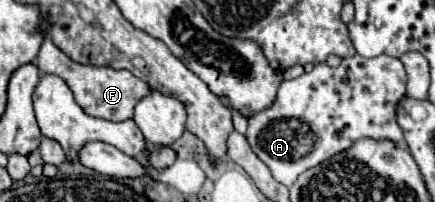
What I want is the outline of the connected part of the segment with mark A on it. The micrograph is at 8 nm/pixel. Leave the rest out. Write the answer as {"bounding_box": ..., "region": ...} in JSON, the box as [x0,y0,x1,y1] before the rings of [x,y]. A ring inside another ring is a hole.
{"bounding_box":[246,54,406,186],"region":[[[354,54],[344,58],[338,68],[318,64],[308,74],[294,80],[284,80],[280,84],[276,102],[248,118],[246,138],[254,154],[270,168],[274,180],[284,186],[292,186],[302,172],[326,162],[330,156],[340,154],[342,150],[348,150],[354,142],[358,142],[358,138],[390,138],[390,142],[398,142],[398,146],[404,144],[404,132],[396,124],[396,108],[402,98],[406,98],[406,72],[398,58],[362,58],[360,54]]]}

